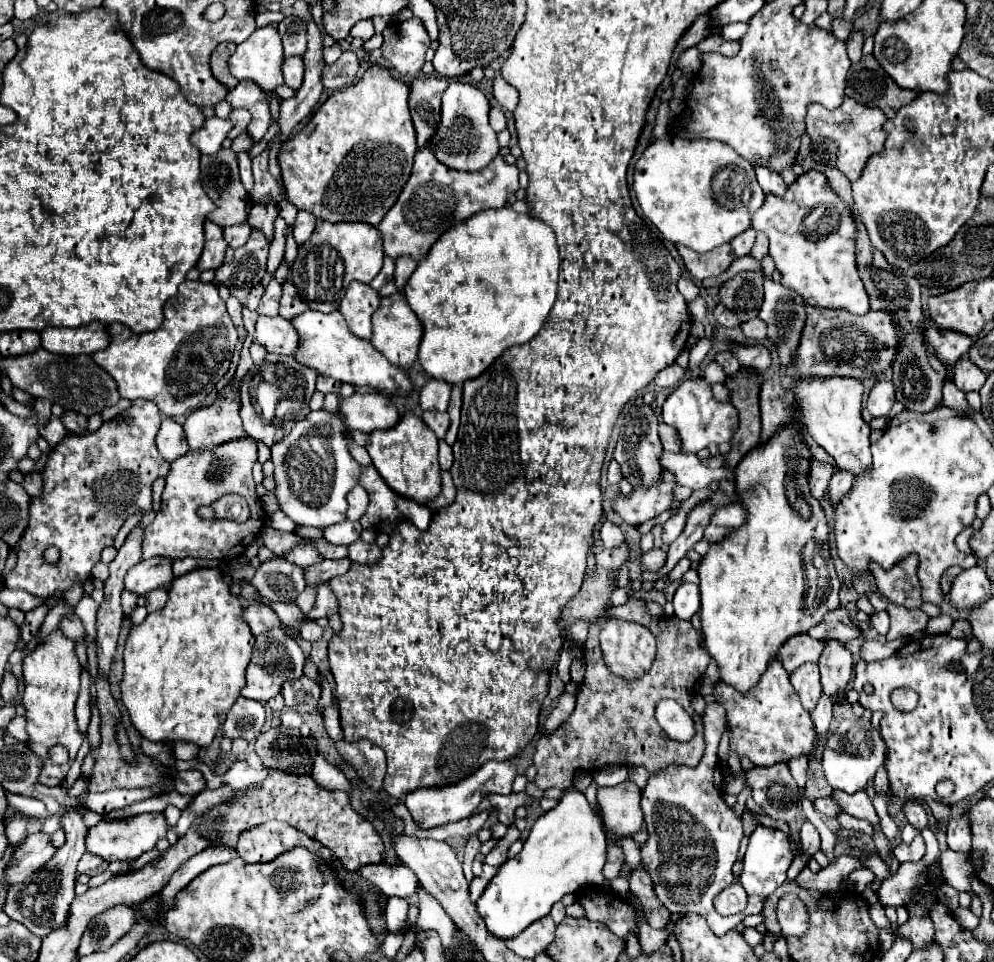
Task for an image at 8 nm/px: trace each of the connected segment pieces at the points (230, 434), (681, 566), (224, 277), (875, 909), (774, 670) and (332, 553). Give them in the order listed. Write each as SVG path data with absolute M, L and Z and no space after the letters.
M223 391L211 405L195 409L183 427L189 449L205 449L219 441L231 441L247 435L241 427L239 403L235 399L227 399Z
M684 557L670 572L669 578L665 583L665 587L669 587L674 581L681 580L682 576L691 568L691 561Z
M253 229L249 241L235 249L235 261L231 265L221 265L215 271L215 285L227 285L231 295L245 305L249 291L263 281L265 267L267 267L267 253L269 253L269 239L259 231Z
M869 901L869 911L871 911L871 919L877 927L885 927L885 929L889 927L889 919L885 917L885 911L883 911L883 907L879 907L879 903Z
M779 659L769 661L769 669L761 675L761 681L753 689L749 689L747 693L739 693L731 685L719 681L713 687L713 699L717 703L721 703L727 711L727 723L731 727L731 749L737 751L741 757L751 759L751 763L755 763L755 765L773 765L777 761L789 761L793 757L811 755L815 751L817 733L815 733L813 721L809 717L809 711L803 709L791 681L789 681L789 673L783 669Z
M317 539L313 541L315 547L319 549L319 553L323 555L323 559L343 559L347 553L347 547L337 547L337 545L329 545L325 539Z

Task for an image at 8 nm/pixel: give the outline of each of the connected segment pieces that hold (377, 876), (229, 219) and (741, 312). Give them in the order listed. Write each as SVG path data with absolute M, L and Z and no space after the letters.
M385 861L377 864L365 865L359 869L359 873L371 881L373 885L377 885L381 889L381 893L385 895L395 895L395 897L411 897L413 891L419 887L419 881L415 877L415 873L401 861L387 865Z
M219 149L213 155L201 155L201 183L203 183L205 193L217 205L217 209L207 215L209 221L217 223L219 227L229 227L229 225L247 221L247 213L245 213L247 191L241 185L239 169L237 169L237 155L231 149Z
M745 271L721 285L719 297L727 309L731 309L741 323L759 315L763 305L763 273Z

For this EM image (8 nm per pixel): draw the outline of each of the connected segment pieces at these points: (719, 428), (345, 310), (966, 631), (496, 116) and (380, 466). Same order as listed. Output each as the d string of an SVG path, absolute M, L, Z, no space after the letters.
M697 377L681 381L679 387L665 399L663 421L677 429L683 441L683 453L697 453L711 443L727 443L733 437L733 429L737 429L737 411L731 403L715 401L711 387L703 381L703 377Z
M353 281L339 303L339 311L347 321L347 327L353 335L361 339L371 339L371 315L379 305L379 293L369 285Z
M965 619L955 621L955 623L953 623L953 627L949 629L949 633L947 633L947 635L949 635L949 637L969 637L969 635L971 635L969 621L965 621Z
M493 107L489 113L489 123L493 127L493 131L503 131L505 129L505 115L499 107Z
M403 413L399 423L391 429L371 431L367 439L367 451L373 459L375 469L385 479L385 483L399 495L425 503L441 491L441 469L437 463L439 439L435 433L413 413Z

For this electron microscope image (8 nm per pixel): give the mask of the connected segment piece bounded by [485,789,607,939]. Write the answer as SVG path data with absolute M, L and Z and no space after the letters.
M577 789L567 791L555 809L543 813L535 821L529 837L525 839L521 853L513 859L507 859L485 889L485 893L493 893L493 913L487 911L487 915L485 915L485 925L487 925L489 933L493 933L501 939L515 937L533 921L549 915L553 903L561 901L563 895L577 893L589 885L601 885L603 883L601 869L605 865L607 854L607 835L603 831L603 825L605 823L603 823L599 807L593 807L585 799L585 795L579 793Z

